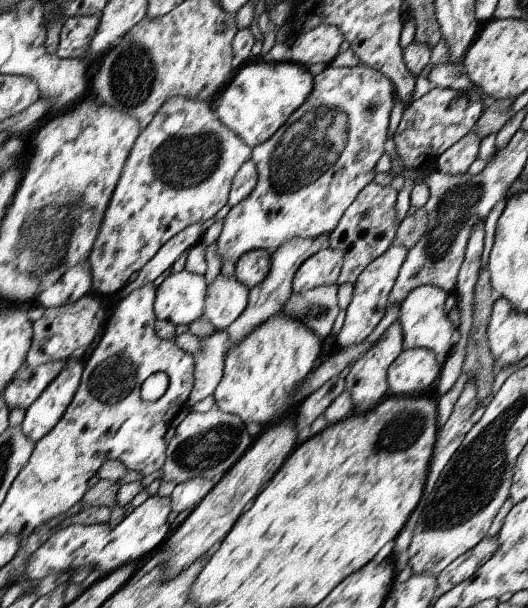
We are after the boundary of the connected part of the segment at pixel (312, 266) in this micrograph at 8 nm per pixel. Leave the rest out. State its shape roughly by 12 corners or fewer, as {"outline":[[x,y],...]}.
{"outline":[[320,249],[300,265],[293,292],[336,285],[341,250]]}

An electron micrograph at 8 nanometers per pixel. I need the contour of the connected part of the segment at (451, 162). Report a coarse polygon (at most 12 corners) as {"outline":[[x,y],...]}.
{"outline":[[470,131],[437,158],[437,170],[466,173],[478,158]]}

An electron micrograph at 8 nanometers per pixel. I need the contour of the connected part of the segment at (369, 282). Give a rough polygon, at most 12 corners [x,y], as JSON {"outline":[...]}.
{"outline":[[390,245],[353,284],[337,348],[362,343],[387,311],[409,249]]}

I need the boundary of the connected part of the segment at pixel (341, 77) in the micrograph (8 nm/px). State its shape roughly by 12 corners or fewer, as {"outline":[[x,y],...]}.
{"outline":[[328,64],[223,218],[221,261],[332,232],[374,180],[395,86]]}

